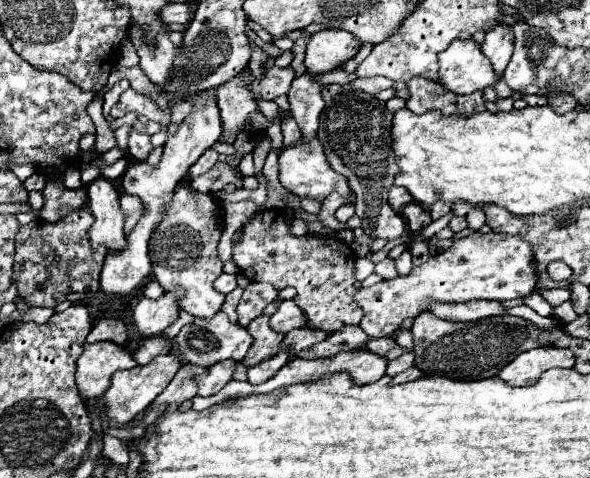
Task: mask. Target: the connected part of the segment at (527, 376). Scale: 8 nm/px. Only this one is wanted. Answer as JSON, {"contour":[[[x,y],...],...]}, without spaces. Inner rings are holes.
{"contour":[[[552,346],[534,348],[522,352],[506,368],[502,368],[498,372],[498,378],[502,378],[510,386],[530,386],[540,378],[542,372],[550,368],[572,368],[572,366],[574,366],[572,350]]]}

